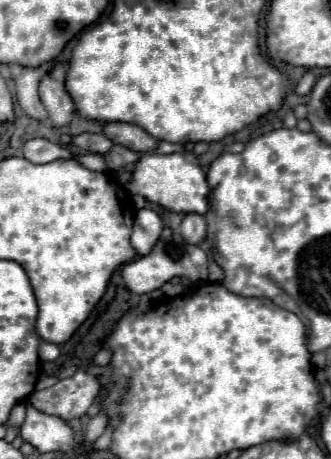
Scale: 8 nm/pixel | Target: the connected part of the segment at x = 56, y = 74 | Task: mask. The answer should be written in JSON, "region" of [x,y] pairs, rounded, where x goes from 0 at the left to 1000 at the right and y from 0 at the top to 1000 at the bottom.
{"region":[[[181,135],[121,179],[121,218],[133,222],[163,279],[211,270],[224,248],[224,222],[193,192],[193,174],[199,174],[193,166],[199,166],[199,153],[193,153],[193,139]]]}

